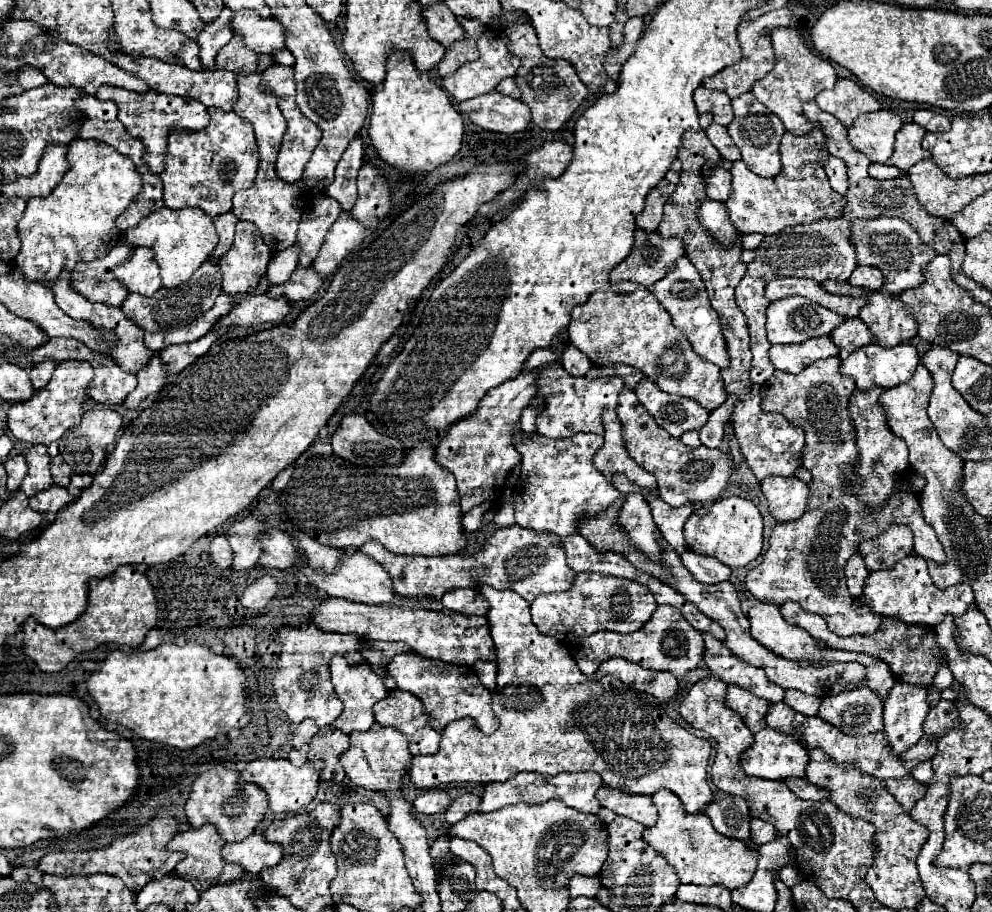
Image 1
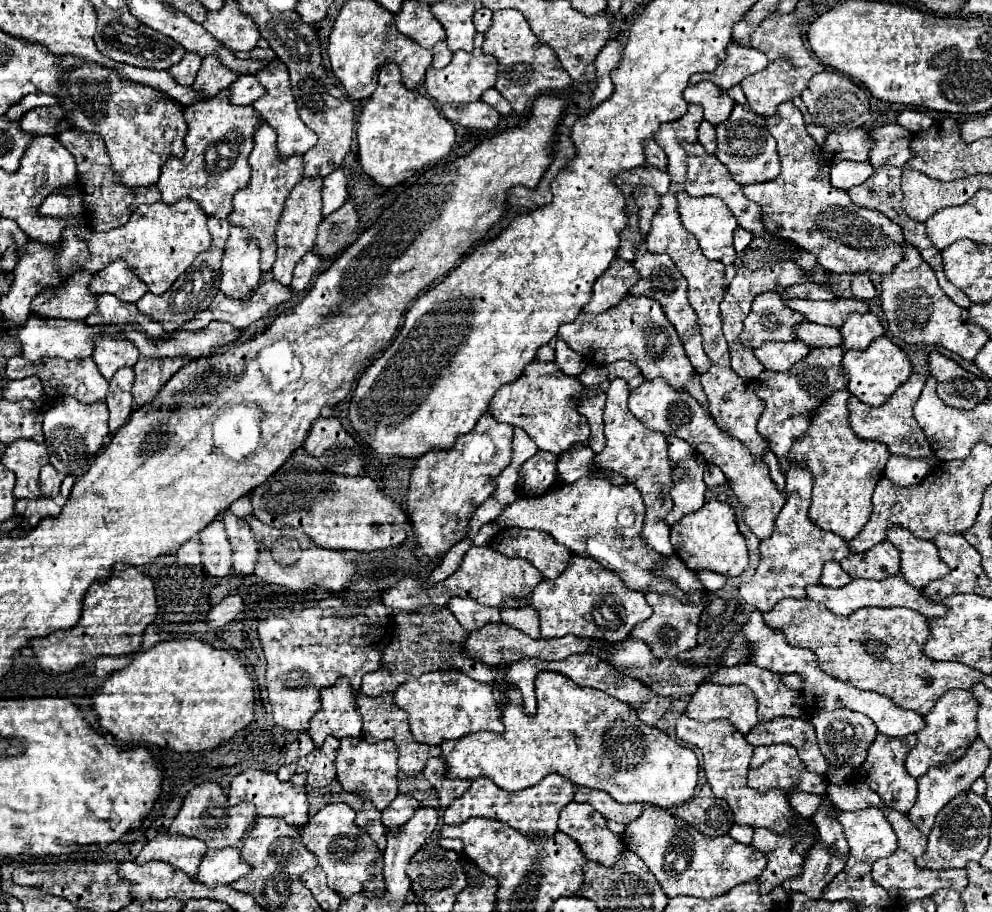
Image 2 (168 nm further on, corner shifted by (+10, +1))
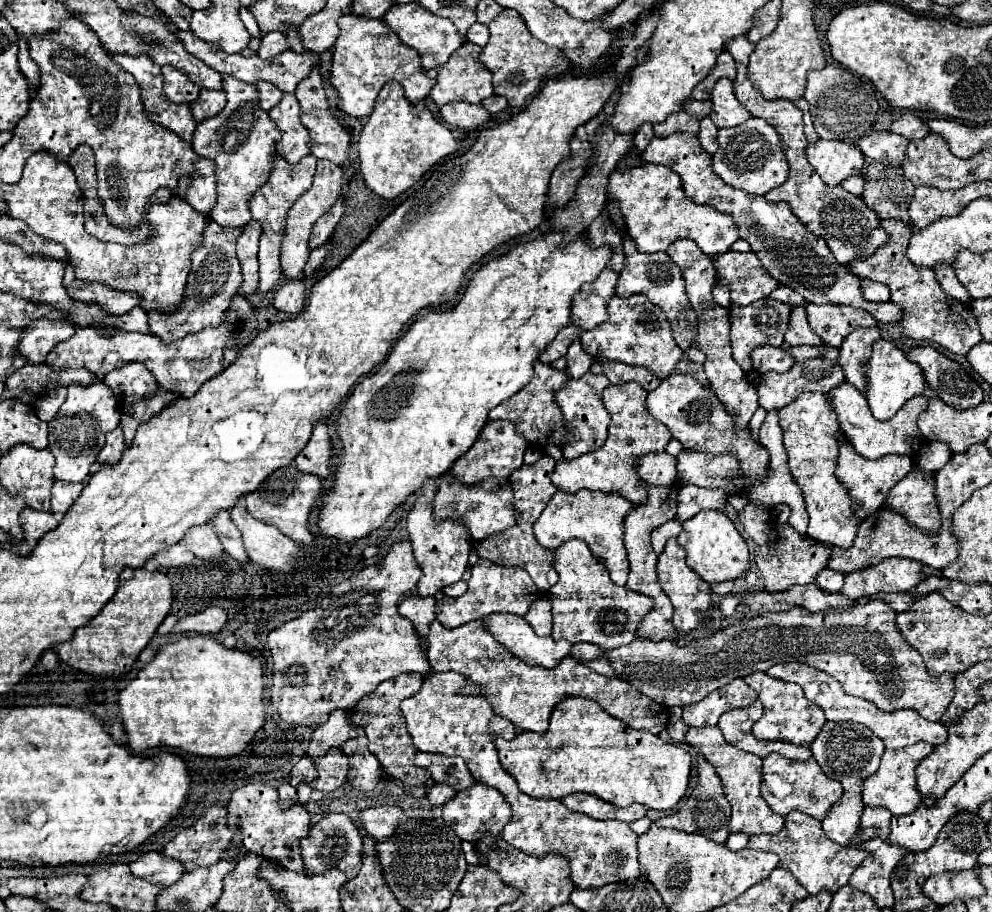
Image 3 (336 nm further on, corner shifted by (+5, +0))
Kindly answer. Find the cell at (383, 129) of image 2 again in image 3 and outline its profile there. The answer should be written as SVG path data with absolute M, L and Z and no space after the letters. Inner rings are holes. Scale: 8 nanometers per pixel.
M387 82L375 100L375 108L361 130L359 164L365 184L383 198L397 198L411 188L433 164L457 152L453 132L443 126L425 106L411 104L399 82Z

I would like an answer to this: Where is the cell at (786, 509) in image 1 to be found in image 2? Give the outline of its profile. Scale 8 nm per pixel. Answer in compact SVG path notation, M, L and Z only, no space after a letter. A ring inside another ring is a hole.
M654 379L654 381L644 381L638 389L630 393L630 411L650 429L656 429L664 435L676 435L692 445L692 449L698 455L704 455L704 461L710 465L716 465L722 469L726 479L730 481L730 487L736 495L736 499L742 503L744 509L744 523L750 527L750 531L762 541L772 535L772 521L776 519L776 513L784 507L786 499L780 495L776 489L776 483L770 479L768 465L754 457L740 441L734 437L728 437L724 431L720 431L710 417L708 411L688 393L688 391L678 391L670 387L664 379Z

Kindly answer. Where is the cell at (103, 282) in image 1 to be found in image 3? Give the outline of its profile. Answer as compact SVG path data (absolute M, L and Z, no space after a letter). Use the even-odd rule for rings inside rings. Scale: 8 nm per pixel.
M37 318L31 322L21 338L19 352L33 364L43 364L45 356L53 350L57 342L63 342L75 334L77 326L49 322L47 318Z

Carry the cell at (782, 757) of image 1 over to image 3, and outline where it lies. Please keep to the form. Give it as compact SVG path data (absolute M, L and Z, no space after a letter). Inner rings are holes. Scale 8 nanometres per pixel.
M775 752L763 758L761 796L777 814L785 816L793 810L799 810L799 812L805 812L805 814L821 820L821 818L825 818L827 810L841 798L841 794L843 794L841 782L825 776L823 770L817 766L815 758L811 758L807 762L797 762L797 760L789 760Z

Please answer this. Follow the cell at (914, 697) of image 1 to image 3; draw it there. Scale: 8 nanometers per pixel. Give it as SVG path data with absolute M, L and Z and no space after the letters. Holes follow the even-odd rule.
M917 742L901 750L885 750L879 770L871 774L863 784L863 802L867 806L885 806L895 816L911 814L921 804L921 794L917 794L915 786L915 768L919 760L923 760L931 750L933 746L929 746L927 742Z

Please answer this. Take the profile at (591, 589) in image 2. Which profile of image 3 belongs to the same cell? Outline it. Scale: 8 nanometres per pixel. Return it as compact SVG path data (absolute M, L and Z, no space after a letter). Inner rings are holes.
M581 540L565 542L563 546L559 546L559 548L555 550L555 570L559 572L559 582L549 590L547 598L549 598L551 608L553 608L553 634L551 634L551 636L557 638L557 640L565 638L565 640L571 642L571 644L575 644L575 642L591 642L591 644L597 644L597 646L601 646L601 648L617 648L617 646L629 644L629 642L637 636L637 626L639 626L639 622L645 618L645 614L649 614L649 610L653 610L653 598L645 598L645 594L637 594L637 592L633 592L633 590L629 590L629 588L621 588L621 586L617 586L615 582L611 582L607 568L591 554L591 550L589 550L589 548L585 546L585 542L581 542Z

